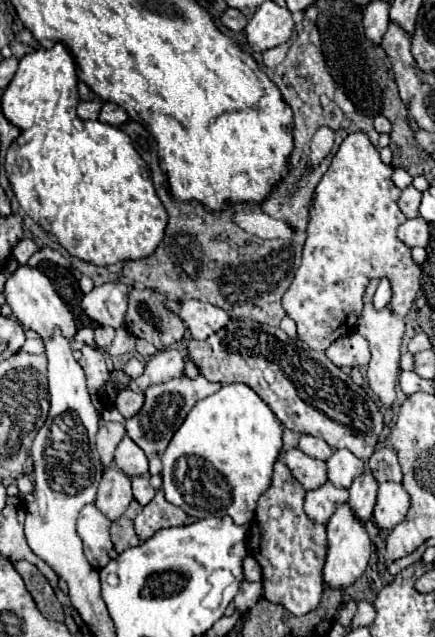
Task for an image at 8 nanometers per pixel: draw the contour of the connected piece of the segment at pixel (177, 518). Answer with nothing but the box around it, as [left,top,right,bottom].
[134,491,188,541]

